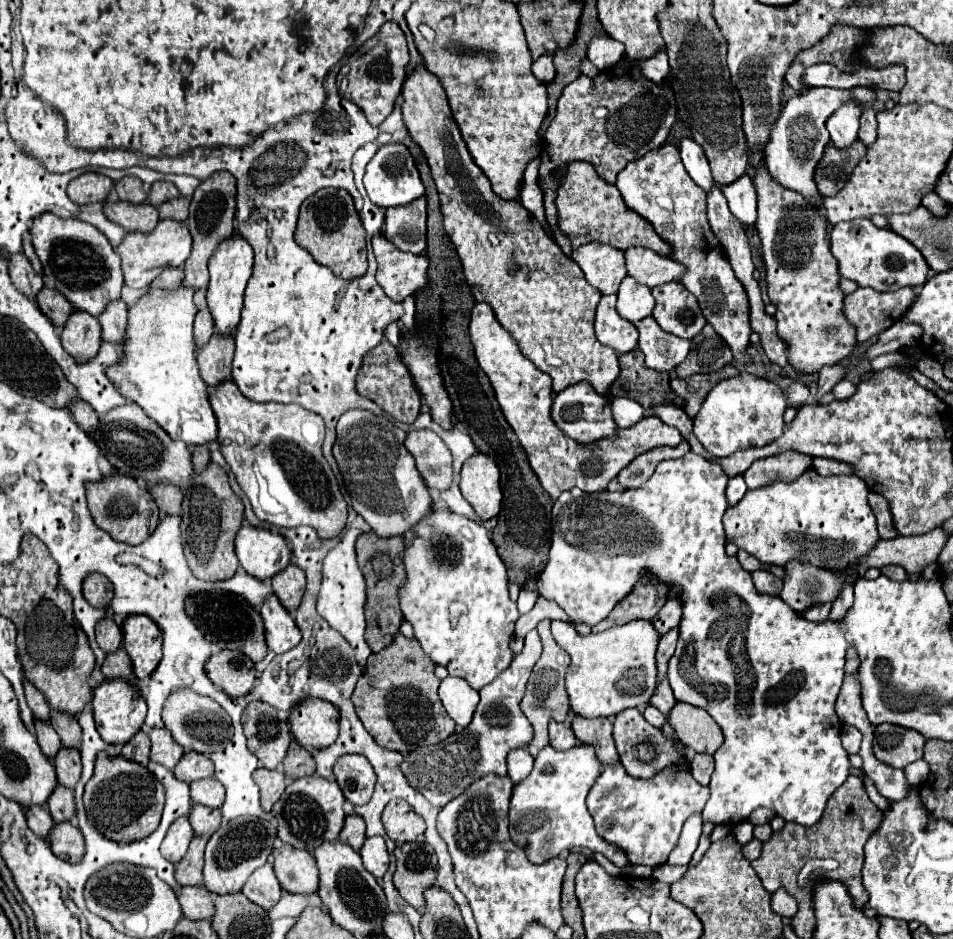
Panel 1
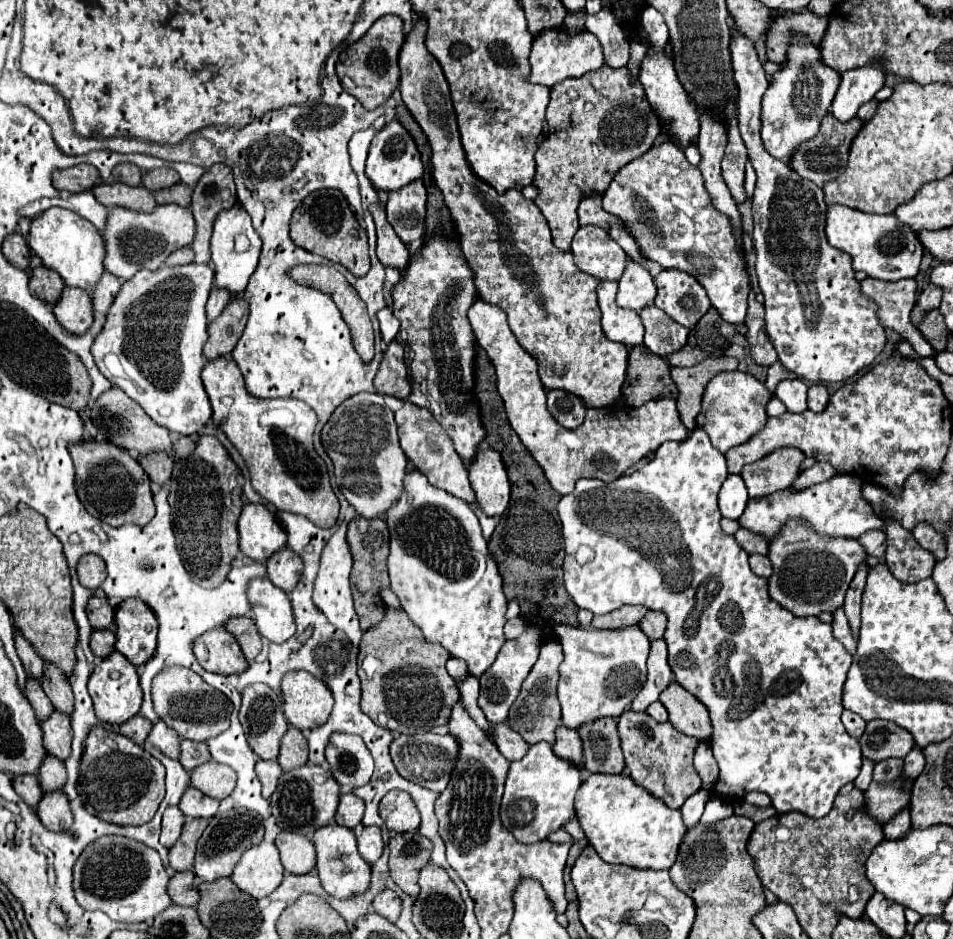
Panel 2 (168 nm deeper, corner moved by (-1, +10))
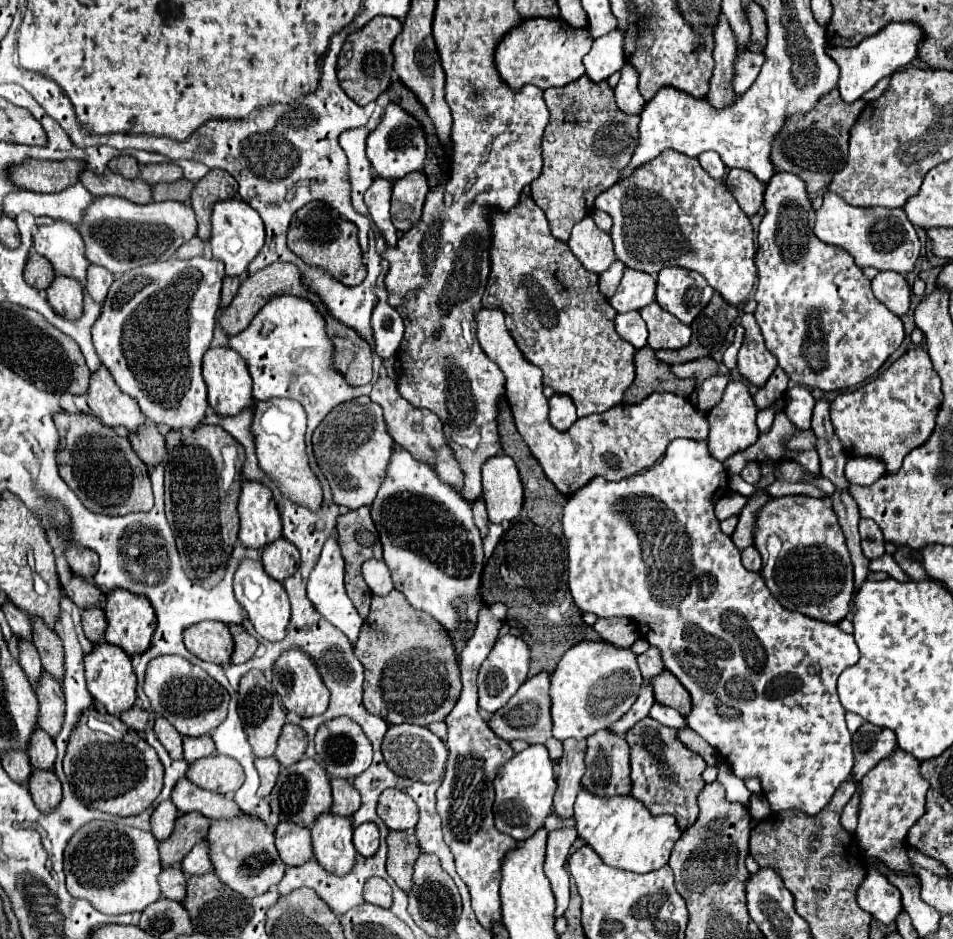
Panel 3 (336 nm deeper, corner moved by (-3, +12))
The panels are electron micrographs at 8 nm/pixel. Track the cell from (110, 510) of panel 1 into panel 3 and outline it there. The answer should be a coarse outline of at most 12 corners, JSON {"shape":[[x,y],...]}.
{"shape":[[90,414],[56,416],[60,476],[104,516],[152,510],[128,438]]}

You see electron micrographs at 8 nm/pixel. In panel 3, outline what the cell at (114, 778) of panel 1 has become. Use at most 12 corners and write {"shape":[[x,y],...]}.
{"shape":[[82,714],[64,772],[86,806],[148,810],[164,786],[156,750],[114,716],[120,742]]}

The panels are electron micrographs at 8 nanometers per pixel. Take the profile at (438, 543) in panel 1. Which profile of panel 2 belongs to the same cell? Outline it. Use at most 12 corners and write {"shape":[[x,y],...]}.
{"shape":[[420,470],[386,510],[390,588],[492,666],[506,598],[476,514]]}

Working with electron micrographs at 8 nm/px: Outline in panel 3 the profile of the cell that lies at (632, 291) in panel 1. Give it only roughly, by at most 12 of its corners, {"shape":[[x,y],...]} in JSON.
{"shape":[[626,268],[610,304],[640,310],[654,300],[656,280]]}

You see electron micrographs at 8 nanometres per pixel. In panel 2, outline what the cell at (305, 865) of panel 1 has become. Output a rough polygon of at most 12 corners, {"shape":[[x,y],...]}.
{"shape":[[280,832],[276,846],[286,872],[306,874],[316,850],[306,836]]}

